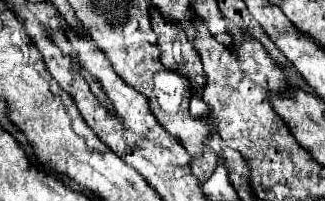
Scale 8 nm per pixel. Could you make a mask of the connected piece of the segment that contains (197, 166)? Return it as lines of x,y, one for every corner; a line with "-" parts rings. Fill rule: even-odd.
204,148
202,156
192,158
192,172
194,172
194,176
196,176
198,180
204,180
204,182
206,182
206,180
212,176
216,164
218,164
218,162
216,162
216,154
212,152
212,148

